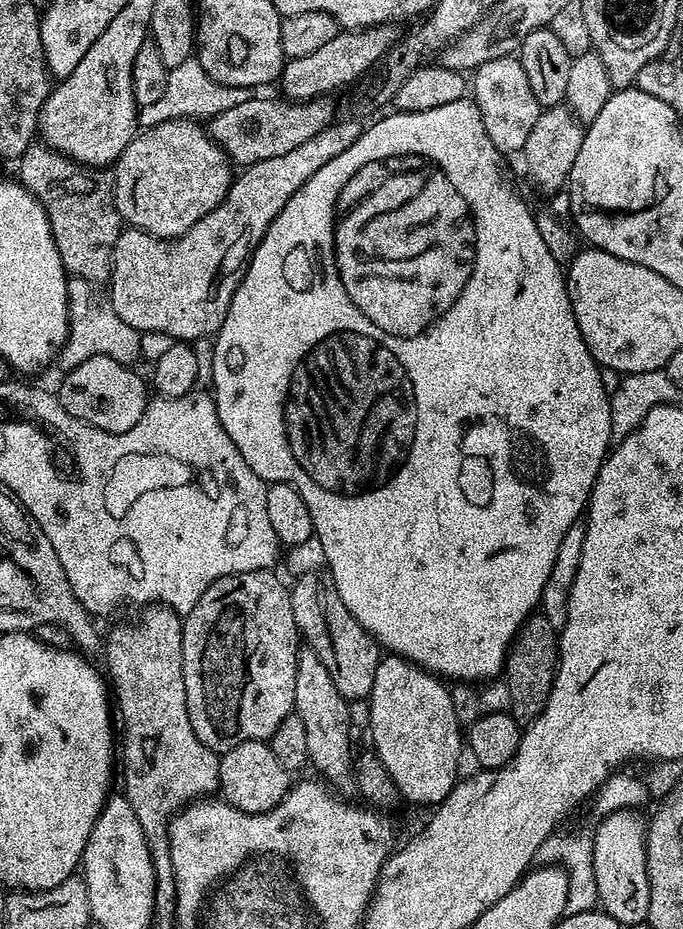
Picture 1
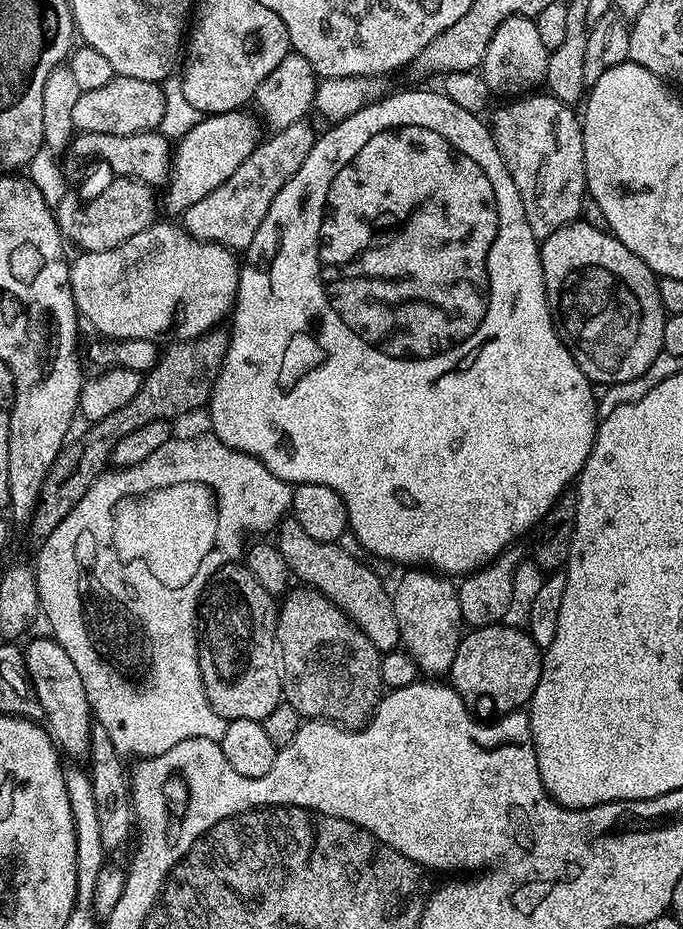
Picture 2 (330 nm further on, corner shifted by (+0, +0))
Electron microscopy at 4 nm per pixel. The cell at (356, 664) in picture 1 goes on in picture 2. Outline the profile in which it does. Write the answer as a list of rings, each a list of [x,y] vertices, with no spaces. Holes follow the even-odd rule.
[[[294,519],[281,520],[275,536],[274,543],[282,558],[286,558],[289,573],[295,579],[297,576],[301,585],[317,588],[319,592],[326,594],[326,598],[333,600],[358,625],[362,634],[366,634],[366,638],[374,642],[381,654],[397,651],[401,647],[400,627],[394,614],[392,592],[384,589],[384,584],[374,569],[367,568],[358,557],[351,556],[346,549],[340,548],[339,543],[318,542],[318,538],[310,538],[310,534],[306,534],[306,530],[302,530],[302,526],[298,526]]]

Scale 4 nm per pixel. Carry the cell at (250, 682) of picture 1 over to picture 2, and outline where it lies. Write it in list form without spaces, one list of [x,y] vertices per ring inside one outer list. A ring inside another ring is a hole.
[[[240,562],[216,569],[216,575],[209,580],[206,592],[207,595],[198,605],[198,658],[208,704],[223,720],[263,722],[266,714],[282,703],[282,673],[276,642],[277,601],[269,592],[262,590],[258,578],[254,578],[251,570]]]

